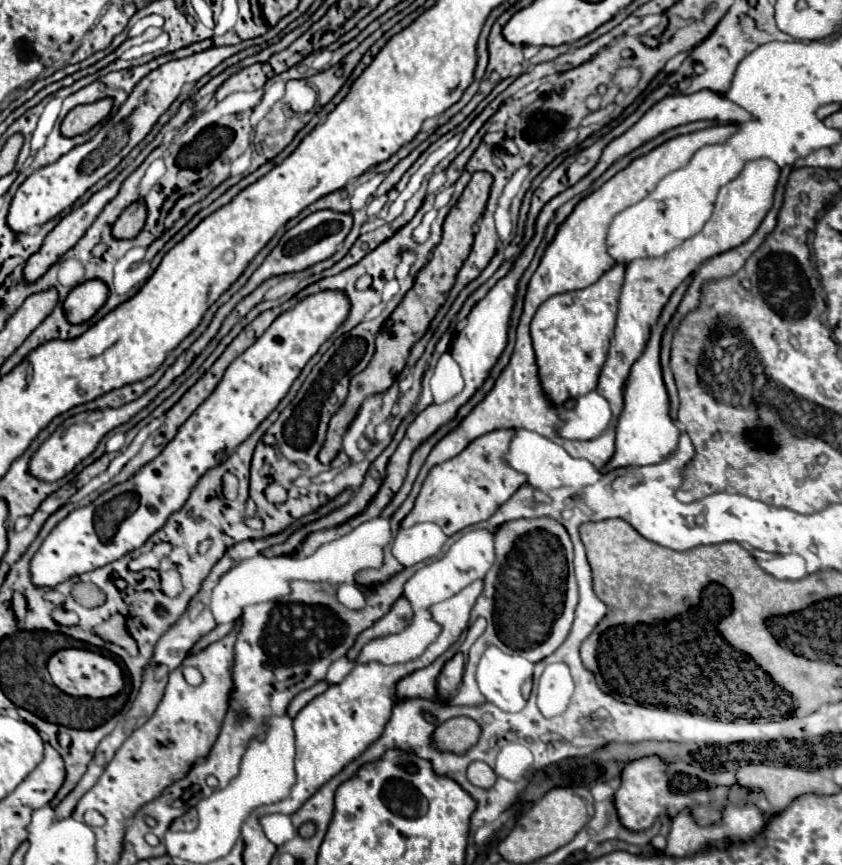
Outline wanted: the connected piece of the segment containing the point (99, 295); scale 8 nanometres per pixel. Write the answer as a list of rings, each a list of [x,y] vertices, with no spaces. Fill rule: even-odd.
[[[85,280],[75,286],[65,300],[65,316],[71,324],[87,322],[107,300],[109,288],[103,280]]]

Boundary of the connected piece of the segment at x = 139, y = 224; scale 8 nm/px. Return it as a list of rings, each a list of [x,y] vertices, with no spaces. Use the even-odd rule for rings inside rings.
[[[143,200],[133,202],[117,218],[117,222],[113,226],[113,236],[115,238],[121,238],[121,240],[123,238],[135,238],[141,232],[141,228],[145,226],[145,220],[147,220],[145,202]]]

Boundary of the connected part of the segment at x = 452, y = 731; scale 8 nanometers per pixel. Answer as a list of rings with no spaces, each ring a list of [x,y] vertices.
[[[451,718],[445,724],[439,724],[433,732],[433,744],[441,752],[465,754],[471,746],[477,744],[481,728],[471,718]]]

